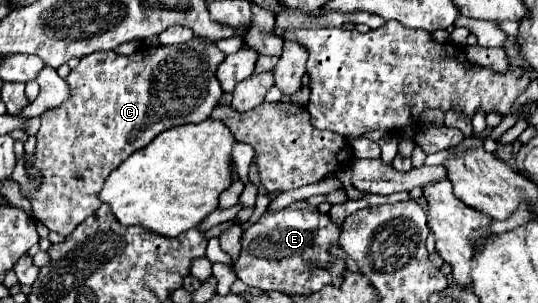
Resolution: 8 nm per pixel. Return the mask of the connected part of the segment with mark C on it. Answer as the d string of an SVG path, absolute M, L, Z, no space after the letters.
M197 38L187 44L141 48L131 56L121 56L113 50L83 56L77 68L73 68L67 76L67 84L73 90L71 100L41 114L35 162L31 170L31 174L43 176L39 192L31 198L35 218L59 234L71 234L77 224L93 216L101 206L99 190L103 188L107 176L123 164L123 160L127 160L135 150L147 146L163 130L197 124L209 118L211 110L223 96L221 84L215 78L215 70L223 60L225 54L217 46L207 48Z

